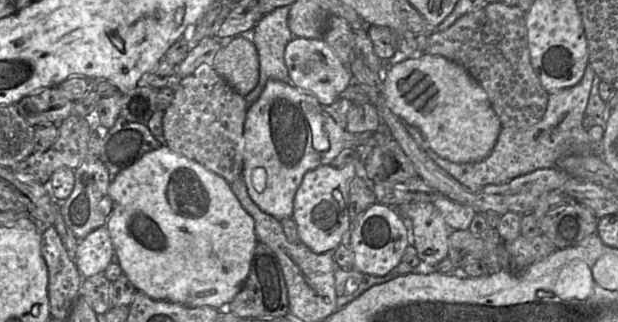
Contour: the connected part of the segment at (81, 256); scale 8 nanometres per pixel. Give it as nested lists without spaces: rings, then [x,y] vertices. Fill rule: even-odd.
[[[100,226],[79,241],[75,265],[83,279],[103,273],[114,253],[114,246],[106,226]]]

